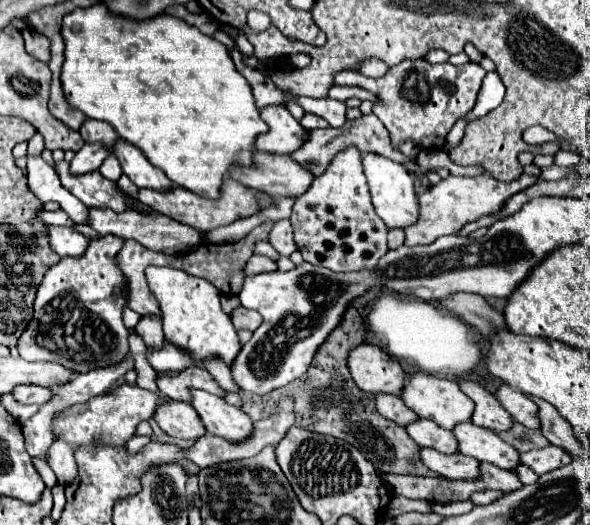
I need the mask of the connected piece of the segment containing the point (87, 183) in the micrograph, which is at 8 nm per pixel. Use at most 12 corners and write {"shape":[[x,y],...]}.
{"shape":[[55,163],[61,185],[91,207],[127,211],[125,195],[99,171],[73,175]]}

